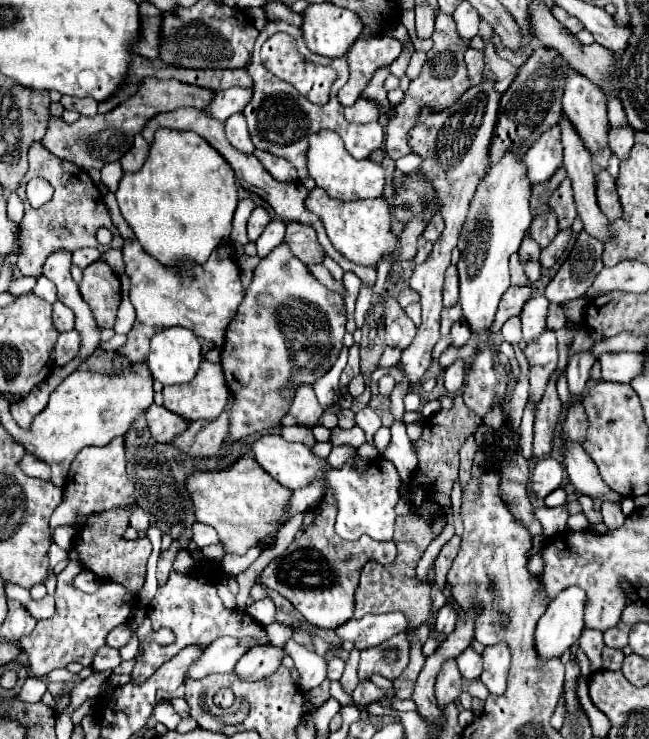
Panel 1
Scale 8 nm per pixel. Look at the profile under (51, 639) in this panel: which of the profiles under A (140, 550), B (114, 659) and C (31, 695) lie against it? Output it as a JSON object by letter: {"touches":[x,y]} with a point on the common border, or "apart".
{"A":{"touches":[120,585]},"B":{"touches":[94,653]},"C":{"touches":[36,676]}}

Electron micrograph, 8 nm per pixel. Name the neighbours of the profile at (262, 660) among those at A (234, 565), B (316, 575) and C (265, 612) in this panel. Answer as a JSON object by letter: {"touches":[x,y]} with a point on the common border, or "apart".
{"A":"apart","B":"apart","C":"apart"}

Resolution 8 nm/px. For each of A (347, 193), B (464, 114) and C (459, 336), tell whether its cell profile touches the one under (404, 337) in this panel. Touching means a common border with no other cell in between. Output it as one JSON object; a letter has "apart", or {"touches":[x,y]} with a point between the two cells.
{"A":"apart","B":{"touches":[412,340]},"C":"apart"}

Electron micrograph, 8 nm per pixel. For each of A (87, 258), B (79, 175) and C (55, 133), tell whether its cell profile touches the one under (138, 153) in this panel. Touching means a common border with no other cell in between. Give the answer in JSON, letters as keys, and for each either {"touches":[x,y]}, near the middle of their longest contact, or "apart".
{"A":"apart","B":"apart","C":{"touches":[131,145]}}

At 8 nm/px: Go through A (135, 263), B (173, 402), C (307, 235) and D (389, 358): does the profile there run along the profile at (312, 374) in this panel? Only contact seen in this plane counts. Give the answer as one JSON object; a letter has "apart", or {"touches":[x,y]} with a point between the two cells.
{"A":{"touches":[232,320]},"B":{"touches":[224,377]},"C":{"touches":[294,254]},"D":"apart"}

